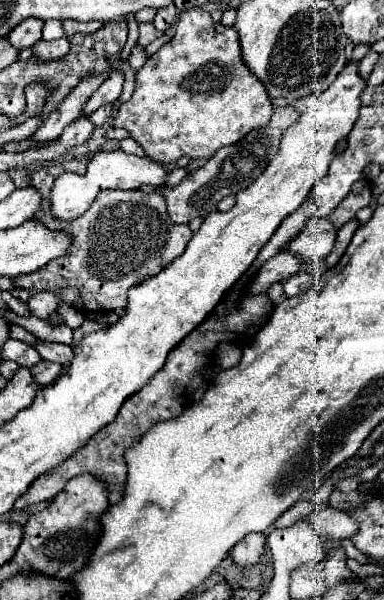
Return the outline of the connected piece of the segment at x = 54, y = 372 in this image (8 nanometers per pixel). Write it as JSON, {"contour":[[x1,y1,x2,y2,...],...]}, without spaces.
{"contour":[[41,360,39,364,35,364,35,370,33,370,33,378,41,386,47,386,53,380,57,380,59,374,61,374,61,366,55,364,55,362,45,362,45,360]]}

